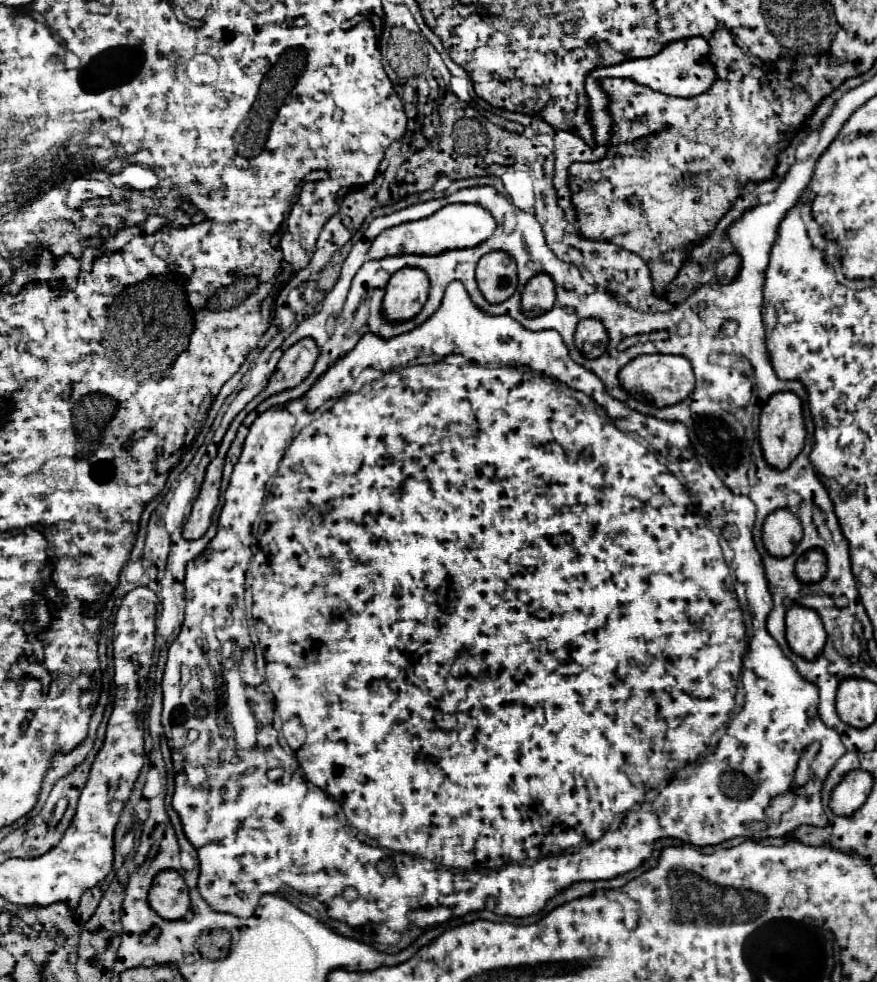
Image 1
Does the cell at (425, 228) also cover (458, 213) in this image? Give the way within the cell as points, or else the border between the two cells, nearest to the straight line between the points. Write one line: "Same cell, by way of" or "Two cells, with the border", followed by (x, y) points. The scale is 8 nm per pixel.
Same cell, by way of (441, 216)

